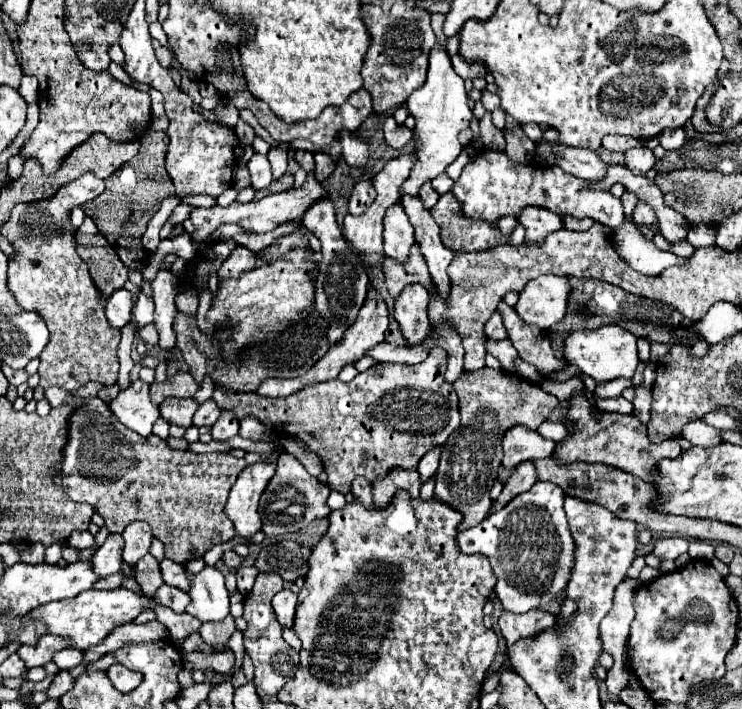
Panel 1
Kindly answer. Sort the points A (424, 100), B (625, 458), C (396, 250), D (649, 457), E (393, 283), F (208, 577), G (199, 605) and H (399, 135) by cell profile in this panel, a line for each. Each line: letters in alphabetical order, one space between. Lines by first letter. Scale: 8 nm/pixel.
A
B D
C
E
F G
H

